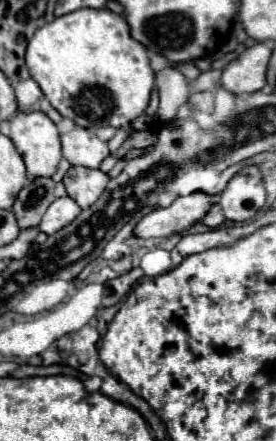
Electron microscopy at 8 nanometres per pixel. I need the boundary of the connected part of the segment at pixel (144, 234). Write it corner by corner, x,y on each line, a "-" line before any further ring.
191,193
187,197
179,197
165,209
155,209
147,213
133,229
133,237
137,239
165,239
177,233
187,231
191,225
199,223
203,215
209,211
209,205
215,203
215,197
207,193

